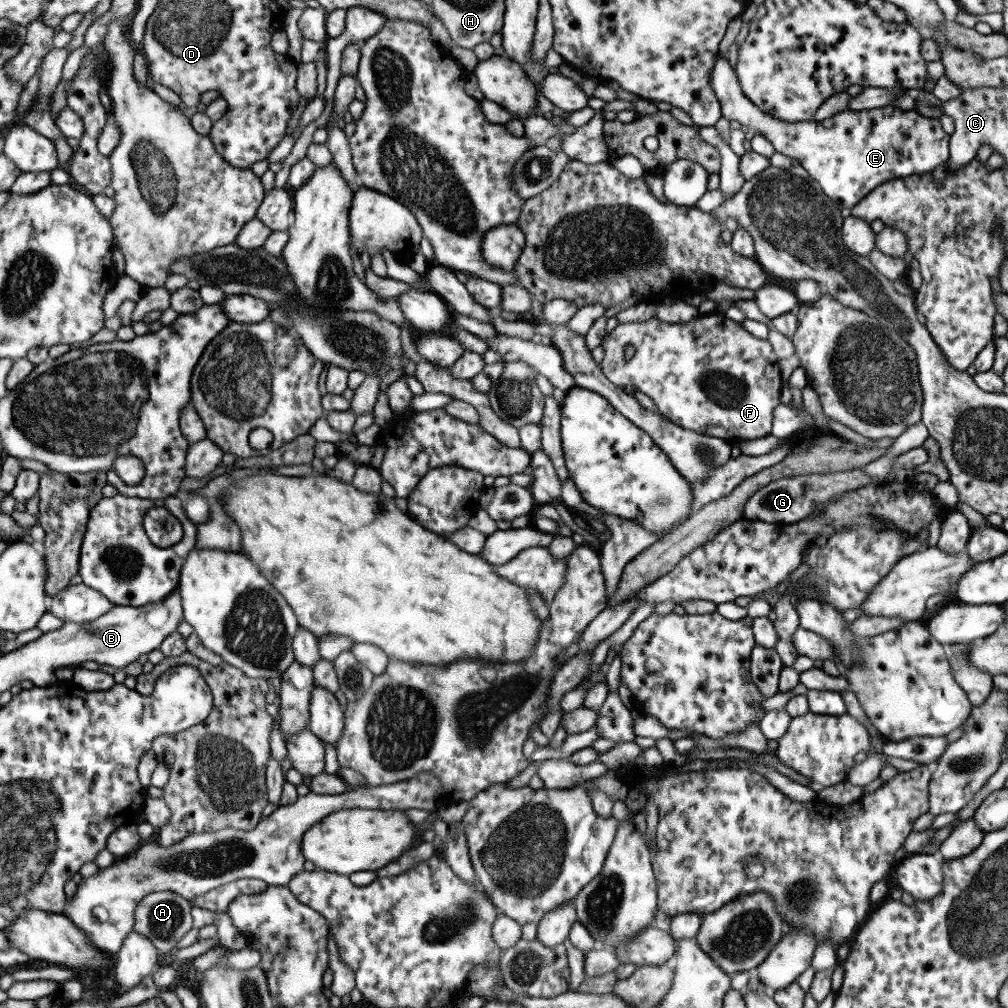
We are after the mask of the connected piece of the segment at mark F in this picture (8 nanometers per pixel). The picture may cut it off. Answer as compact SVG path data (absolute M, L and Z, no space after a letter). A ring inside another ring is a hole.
M715 312L698 315L686 324L666 324L655 317L649 320L642 320L641 322L617 324L611 333L603 336L601 346L604 353L603 359L598 364L598 368L603 376L605 376L609 382L612 382L611 384L613 384L613 386L619 388L619 390L623 390L623 387L631 388L652 399L659 413L666 419L669 419L673 424L699 434L723 439L725 442L733 442L736 439L755 440L770 434L772 413L779 404L779 394L781 393L781 388L783 388L783 382L779 374L778 360L771 346L767 343L767 340L759 340L749 335L747 330L743 329L739 323L727 318L725 314ZM626 350L632 350L629 358L626 358Z

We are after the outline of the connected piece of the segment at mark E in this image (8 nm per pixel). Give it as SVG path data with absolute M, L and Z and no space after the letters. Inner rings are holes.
M715 59L715 64L710 70L710 88L713 89L721 107L721 117L727 120L735 120L739 125L759 132L774 148L774 152L783 153L783 156L795 158L799 166L807 172L821 189L821 192L839 205L840 209L850 209L857 204L870 190L878 184L903 178L909 175L918 175L932 171L935 166L945 164L948 160L948 139L950 135L941 129L939 117L927 117L916 110L905 110L887 105L881 108L852 111L845 109L821 122L804 121L787 123L761 112L740 90L736 74L733 73L729 63Z

